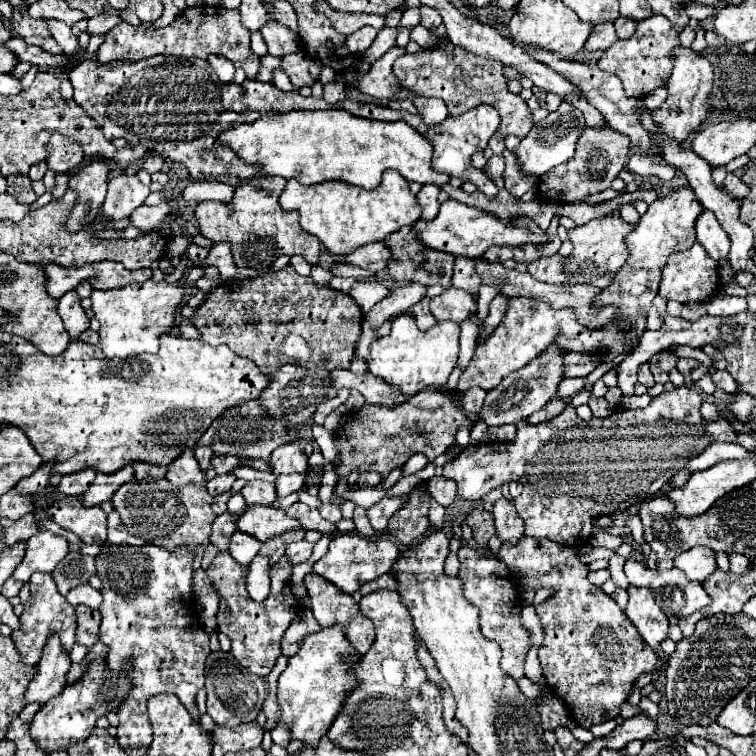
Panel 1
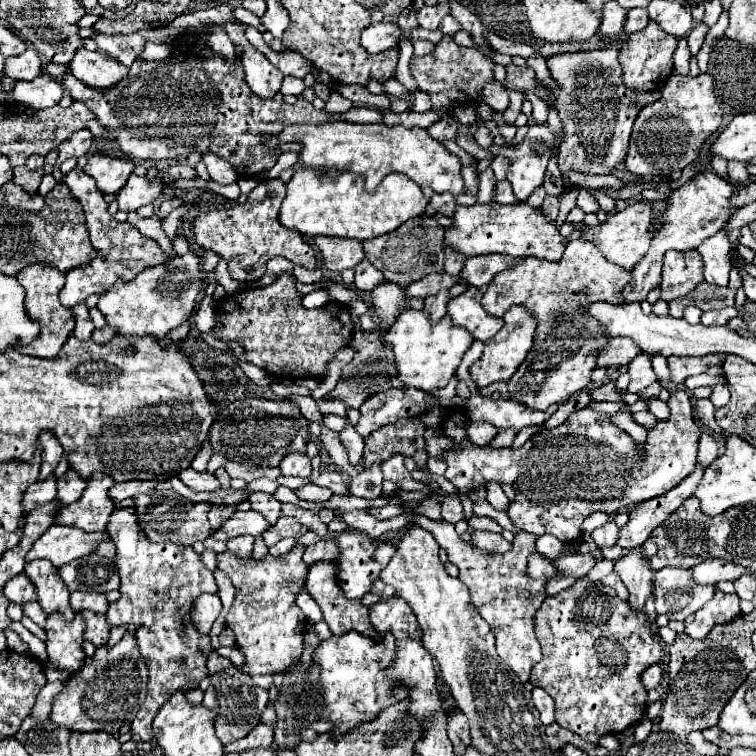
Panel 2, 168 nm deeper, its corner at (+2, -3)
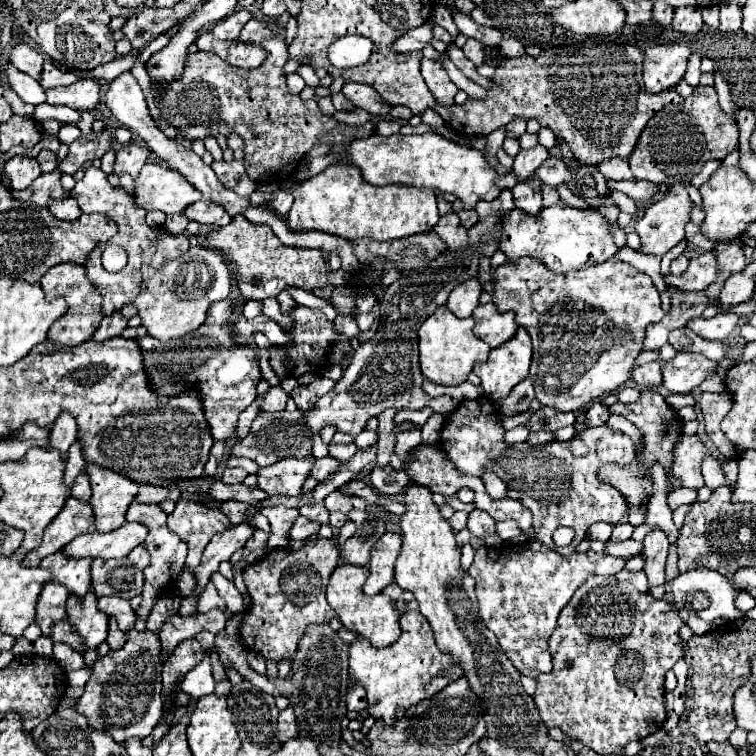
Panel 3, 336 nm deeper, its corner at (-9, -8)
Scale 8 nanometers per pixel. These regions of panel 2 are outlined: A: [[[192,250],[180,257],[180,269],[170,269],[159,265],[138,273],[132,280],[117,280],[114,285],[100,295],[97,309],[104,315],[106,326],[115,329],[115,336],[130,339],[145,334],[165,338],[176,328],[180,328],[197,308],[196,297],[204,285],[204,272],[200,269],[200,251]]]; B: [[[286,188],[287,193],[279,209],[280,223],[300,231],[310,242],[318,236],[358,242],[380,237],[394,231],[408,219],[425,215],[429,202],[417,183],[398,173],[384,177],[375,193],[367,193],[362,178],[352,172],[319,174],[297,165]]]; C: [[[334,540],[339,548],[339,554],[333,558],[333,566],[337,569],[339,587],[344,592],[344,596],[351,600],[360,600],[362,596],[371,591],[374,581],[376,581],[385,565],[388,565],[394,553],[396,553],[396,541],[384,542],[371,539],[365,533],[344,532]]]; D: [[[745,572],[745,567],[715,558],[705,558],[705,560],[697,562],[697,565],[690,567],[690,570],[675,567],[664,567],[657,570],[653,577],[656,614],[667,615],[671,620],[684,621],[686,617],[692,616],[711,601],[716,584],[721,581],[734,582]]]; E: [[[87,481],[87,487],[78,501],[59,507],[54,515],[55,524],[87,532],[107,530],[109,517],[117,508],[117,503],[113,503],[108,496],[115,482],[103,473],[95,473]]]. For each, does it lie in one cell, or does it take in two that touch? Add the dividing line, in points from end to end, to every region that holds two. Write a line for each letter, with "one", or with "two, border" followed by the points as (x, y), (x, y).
A: one
B: one
C: one
D: two, border (689, 570), (691, 577), (695, 581), (700, 584), (711, 584), (714, 586)
E: one

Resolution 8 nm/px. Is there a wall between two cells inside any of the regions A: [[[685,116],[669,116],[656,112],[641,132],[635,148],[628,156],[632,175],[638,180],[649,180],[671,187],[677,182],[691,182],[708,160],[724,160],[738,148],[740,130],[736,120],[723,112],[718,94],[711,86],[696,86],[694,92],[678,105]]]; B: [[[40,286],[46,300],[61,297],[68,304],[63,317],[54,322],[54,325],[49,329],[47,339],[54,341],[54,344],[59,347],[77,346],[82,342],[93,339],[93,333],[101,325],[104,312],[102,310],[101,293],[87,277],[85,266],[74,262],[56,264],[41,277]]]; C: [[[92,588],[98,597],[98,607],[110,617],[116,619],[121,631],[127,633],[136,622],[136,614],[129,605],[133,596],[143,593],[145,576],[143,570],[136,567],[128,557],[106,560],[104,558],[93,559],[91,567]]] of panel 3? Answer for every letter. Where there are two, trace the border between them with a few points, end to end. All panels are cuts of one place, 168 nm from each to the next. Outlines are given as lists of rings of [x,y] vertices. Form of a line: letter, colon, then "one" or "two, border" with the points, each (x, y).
A: one
B: one
C: two, border (98, 597), (116, 594), (128, 600)

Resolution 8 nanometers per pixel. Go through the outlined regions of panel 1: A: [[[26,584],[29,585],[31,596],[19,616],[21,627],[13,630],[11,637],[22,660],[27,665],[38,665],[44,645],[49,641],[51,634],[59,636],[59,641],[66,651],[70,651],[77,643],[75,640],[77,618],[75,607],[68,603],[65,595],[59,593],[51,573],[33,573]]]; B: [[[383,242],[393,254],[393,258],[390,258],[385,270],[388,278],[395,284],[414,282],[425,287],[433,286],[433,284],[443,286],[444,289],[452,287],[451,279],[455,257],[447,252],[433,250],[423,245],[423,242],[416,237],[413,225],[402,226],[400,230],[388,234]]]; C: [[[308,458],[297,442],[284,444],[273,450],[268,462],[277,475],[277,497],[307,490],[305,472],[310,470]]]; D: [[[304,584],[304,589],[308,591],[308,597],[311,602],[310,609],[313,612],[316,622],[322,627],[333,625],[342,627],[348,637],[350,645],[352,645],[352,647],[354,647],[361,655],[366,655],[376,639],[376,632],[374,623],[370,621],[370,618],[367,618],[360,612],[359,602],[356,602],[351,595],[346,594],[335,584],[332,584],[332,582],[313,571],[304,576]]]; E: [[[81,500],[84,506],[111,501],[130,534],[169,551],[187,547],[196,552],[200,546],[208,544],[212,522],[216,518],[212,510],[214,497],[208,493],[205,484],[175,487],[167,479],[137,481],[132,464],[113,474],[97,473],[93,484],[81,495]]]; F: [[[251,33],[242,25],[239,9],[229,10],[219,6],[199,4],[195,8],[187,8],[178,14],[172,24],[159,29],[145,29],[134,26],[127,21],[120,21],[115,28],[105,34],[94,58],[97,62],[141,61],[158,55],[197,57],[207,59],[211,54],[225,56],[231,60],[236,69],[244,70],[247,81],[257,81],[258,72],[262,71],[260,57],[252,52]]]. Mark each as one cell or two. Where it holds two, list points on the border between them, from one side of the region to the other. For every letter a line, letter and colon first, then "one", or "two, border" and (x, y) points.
A: one
B: one
C: two, border (304, 474), (292, 472), (277, 475)
D: one
E: two, border (135, 480), (124, 482), (114, 492), (110, 498), (111, 500)
F: one

